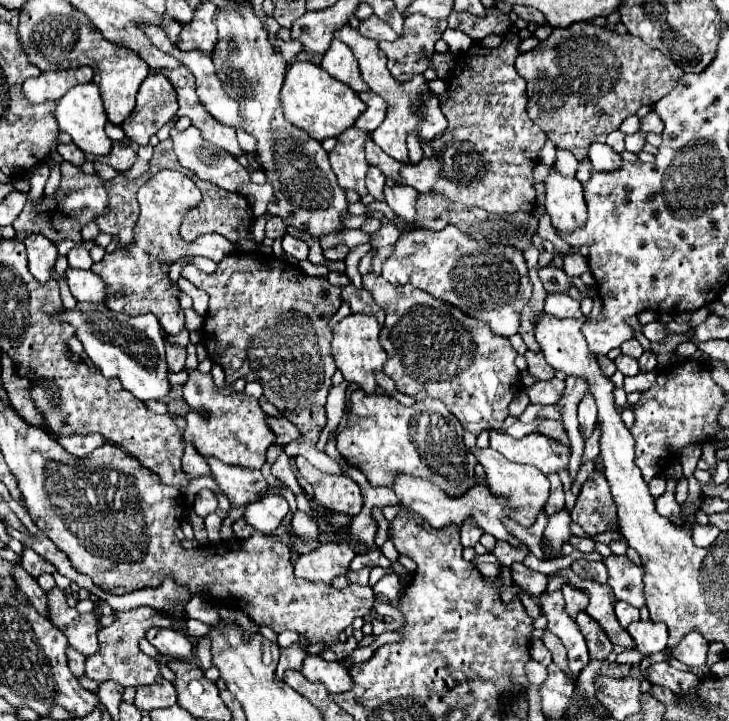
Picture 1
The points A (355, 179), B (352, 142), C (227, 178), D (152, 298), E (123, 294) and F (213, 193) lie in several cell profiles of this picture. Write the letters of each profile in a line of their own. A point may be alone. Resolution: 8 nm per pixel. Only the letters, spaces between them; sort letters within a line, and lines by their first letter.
A B
C
D E
F

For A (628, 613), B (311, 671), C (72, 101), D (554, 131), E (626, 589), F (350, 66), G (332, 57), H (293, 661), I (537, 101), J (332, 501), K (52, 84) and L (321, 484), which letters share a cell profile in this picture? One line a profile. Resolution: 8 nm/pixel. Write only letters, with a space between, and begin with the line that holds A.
A
B
C
D I
E
F G
H
J L
K

